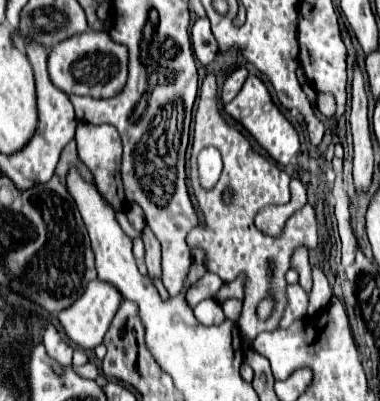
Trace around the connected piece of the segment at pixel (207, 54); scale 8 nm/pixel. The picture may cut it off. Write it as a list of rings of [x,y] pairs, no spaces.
[[[198,18],[192,26],[192,50],[194,50],[194,56],[198,58],[198,62],[202,66],[208,66],[216,54],[218,54],[218,44],[216,44],[216,38],[210,30],[210,22],[208,18]]]

